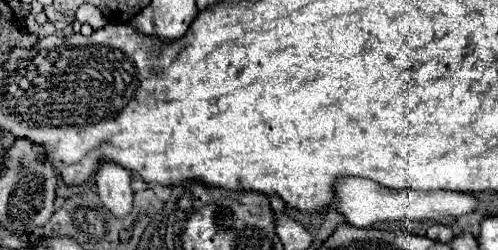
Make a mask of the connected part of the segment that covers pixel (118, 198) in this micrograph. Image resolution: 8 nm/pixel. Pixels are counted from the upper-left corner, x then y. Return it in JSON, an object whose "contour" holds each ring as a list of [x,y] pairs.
{"contour":[[[100,161],[96,169],[96,185],[100,201],[116,217],[124,217],[132,209],[130,173],[122,165],[114,165],[112,161]]]}

